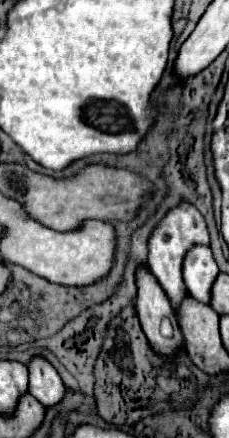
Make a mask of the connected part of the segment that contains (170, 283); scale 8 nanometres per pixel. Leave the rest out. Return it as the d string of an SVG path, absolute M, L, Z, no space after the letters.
M180 202L178 206L170 208L166 216L158 222L158 226L150 232L148 238L148 266L156 276L156 280L160 282L160 286L164 288L164 292L168 294L174 308L178 306L178 302L184 298L186 292L184 280L180 280L180 268L182 268L184 252L188 252L192 244L208 244L208 230L202 214L190 202Z

